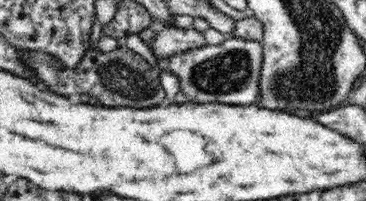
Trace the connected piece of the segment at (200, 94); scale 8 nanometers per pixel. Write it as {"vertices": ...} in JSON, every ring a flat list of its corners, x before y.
{"vertices":[[226,35,222,44,206,43,199,49,189,49,156,60,160,71,174,73,179,78,180,91,189,102,243,106,258,103,262,61,262,45,259,41,245,41,241,37]]}

